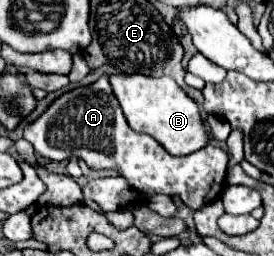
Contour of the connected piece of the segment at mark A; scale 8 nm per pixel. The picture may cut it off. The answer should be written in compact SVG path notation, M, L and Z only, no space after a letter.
M105 76L89 86L79 86L55 98L35 122L25 126L23 138L35 146L37 154L49 160L69 160L77 156L85 160L89 168L115 170L127 178L131 188L143 192L145 196L179 196L195 210L209 200L215 200L225 184L229 156L223 148L209 144L187 156L171 156L151 136L129 128Z

